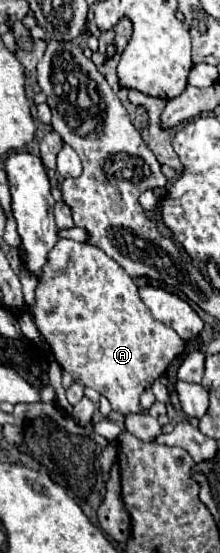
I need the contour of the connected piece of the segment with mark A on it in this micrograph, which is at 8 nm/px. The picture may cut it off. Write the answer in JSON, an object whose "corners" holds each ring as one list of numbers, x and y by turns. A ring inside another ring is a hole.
{"corners":[[58,239,58,243,48,251,42,275,38,277,32,315,36,327,46,337,60,367,68,371,80,385,106,395,112,409,122,415,142,413,142,391,168,369,170,361,176,355,184,351,184,341,180,339,180,335,150,317,150,311,142,305,142,299,138,297,138,287,134,279,102,249,90,243]]}

